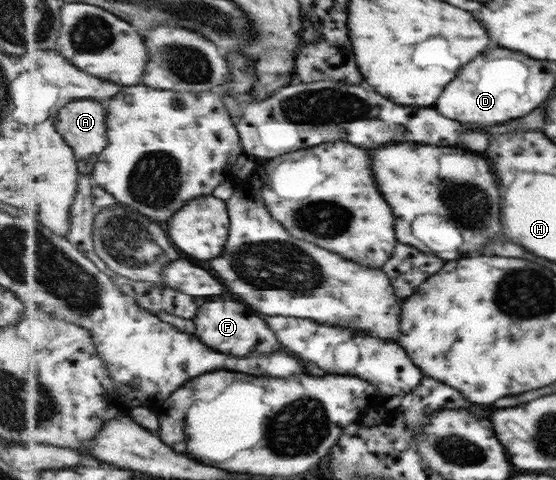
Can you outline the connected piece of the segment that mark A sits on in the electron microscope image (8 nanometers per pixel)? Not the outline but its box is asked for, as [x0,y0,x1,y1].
[56,100,109,174]

